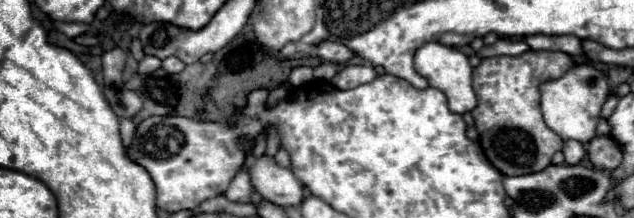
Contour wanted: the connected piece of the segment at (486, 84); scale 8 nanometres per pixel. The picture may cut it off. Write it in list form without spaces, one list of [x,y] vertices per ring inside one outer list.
[[[527,50],[519,56],[495,56],[483,58],[477,68],[473,68],[473,90],[477,94],[477,106],[471,112],[475,118],[475,128],[479,132],[479,142],[487,160],[505,176],[521,176],[533,174],[551,164],[551,158],[557,150],[563,148],[563,140],[545,124],[541,114],[541,92],[539,86],[543,82],[561,78],[571,66],[575,66],[573,58],[565,52],[545,52],[545,50]]]

